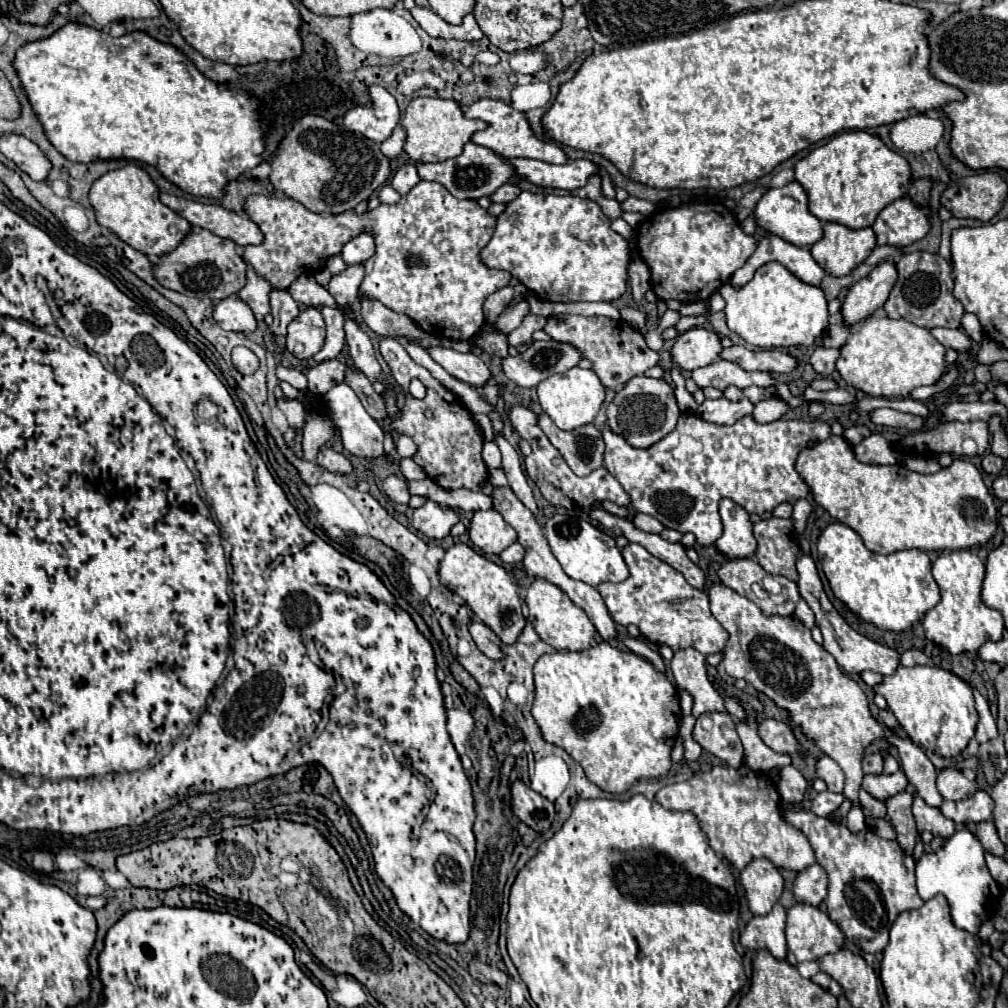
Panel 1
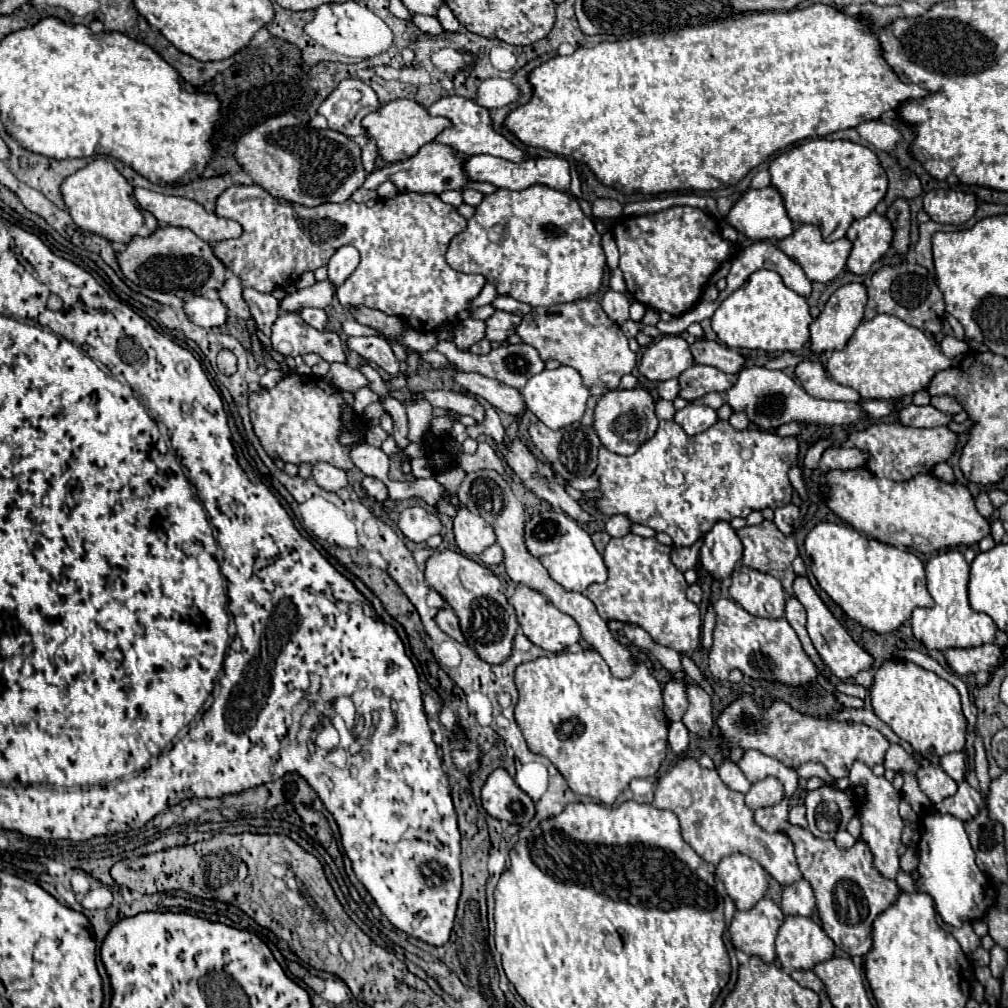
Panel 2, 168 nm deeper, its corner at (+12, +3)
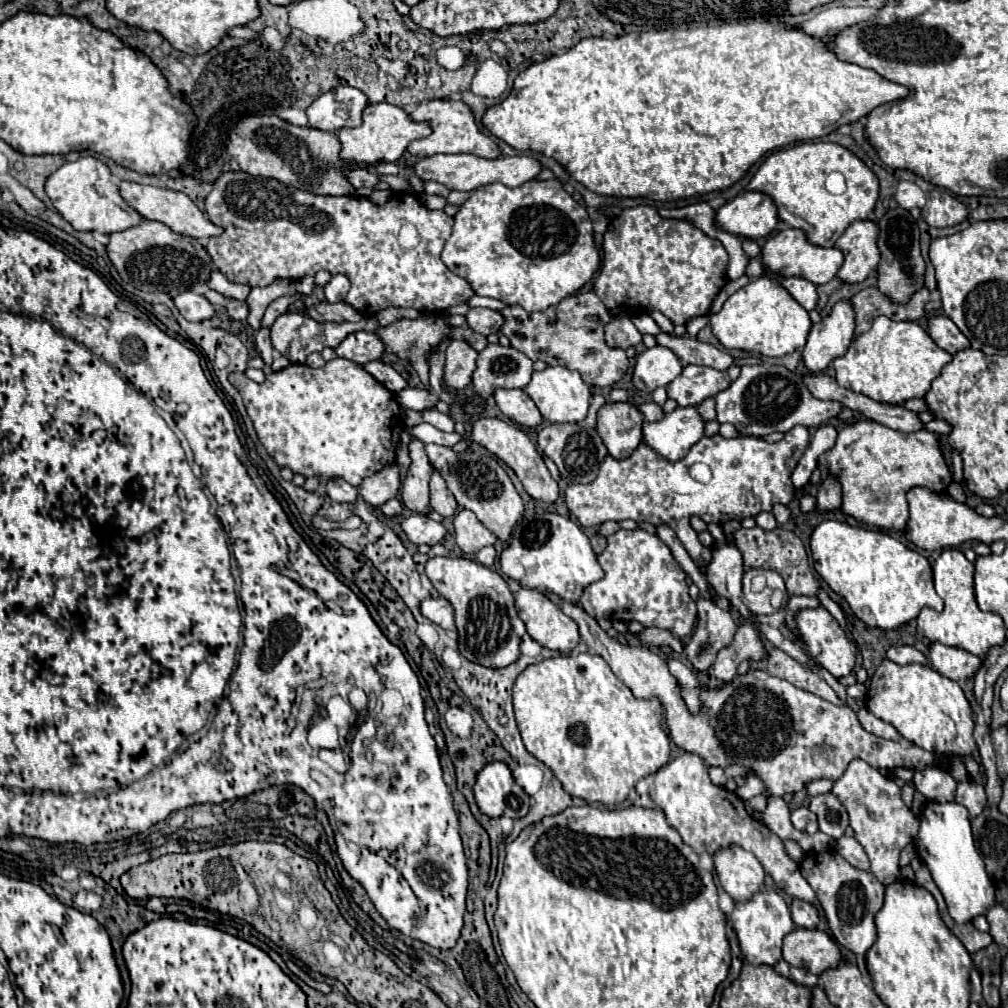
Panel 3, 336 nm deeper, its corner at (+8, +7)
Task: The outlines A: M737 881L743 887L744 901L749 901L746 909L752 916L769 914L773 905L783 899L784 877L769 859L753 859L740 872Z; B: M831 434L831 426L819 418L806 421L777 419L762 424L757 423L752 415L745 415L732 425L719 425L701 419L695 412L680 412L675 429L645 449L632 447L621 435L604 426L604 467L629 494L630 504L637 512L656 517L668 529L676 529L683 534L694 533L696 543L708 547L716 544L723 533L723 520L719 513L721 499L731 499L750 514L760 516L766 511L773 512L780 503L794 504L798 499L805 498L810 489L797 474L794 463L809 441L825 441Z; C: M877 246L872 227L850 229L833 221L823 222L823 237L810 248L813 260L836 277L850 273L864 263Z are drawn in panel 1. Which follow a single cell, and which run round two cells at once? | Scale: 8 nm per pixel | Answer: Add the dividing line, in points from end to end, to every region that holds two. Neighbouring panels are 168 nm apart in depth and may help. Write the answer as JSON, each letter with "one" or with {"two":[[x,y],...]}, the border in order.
{"A":"one","B":"one","C":"one"}

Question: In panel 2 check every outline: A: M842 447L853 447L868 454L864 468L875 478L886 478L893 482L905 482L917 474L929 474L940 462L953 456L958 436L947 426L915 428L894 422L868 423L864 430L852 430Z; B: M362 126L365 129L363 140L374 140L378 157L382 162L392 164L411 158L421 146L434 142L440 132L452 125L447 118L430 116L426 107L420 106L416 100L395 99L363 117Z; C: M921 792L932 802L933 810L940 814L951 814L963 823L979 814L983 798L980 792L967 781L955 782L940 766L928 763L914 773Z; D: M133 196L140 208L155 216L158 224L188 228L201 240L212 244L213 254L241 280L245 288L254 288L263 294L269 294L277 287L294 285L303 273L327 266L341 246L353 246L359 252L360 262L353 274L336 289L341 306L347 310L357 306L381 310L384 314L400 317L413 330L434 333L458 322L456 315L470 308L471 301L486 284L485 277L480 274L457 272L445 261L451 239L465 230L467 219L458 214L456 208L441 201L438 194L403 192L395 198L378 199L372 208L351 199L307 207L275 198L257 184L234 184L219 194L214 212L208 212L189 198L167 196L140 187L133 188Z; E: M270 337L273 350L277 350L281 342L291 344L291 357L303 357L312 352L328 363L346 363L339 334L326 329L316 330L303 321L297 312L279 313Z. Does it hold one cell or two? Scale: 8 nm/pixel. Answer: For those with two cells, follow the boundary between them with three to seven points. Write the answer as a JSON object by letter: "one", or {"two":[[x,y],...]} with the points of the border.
{"A":"one","B":"one","C":{"two":[[958,783],[957,789],[951,795],[948,795],[933,806]]},"D":{"two":[[213,213],[236,221],[240,225],[241,232],[238,237],[222,239],[212,244]]},"E":"one"}

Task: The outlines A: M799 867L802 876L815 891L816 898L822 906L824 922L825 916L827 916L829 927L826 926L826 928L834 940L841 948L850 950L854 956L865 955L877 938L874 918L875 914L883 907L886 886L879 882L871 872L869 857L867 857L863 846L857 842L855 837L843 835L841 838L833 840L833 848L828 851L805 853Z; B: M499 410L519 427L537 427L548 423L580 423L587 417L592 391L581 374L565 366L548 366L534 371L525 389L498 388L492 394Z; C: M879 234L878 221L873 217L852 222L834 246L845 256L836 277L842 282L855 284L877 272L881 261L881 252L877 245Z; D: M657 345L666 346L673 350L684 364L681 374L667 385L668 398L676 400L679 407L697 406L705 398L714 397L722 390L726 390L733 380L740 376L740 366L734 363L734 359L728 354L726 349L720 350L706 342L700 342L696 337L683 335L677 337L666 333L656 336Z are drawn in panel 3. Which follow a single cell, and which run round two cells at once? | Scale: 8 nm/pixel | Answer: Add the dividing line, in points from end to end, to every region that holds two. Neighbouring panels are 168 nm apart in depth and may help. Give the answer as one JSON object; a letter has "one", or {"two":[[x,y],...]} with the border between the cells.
{"A":{"two":[[833,849],[838,851],[853,865],[861,869],[869,869]]},"B":{"two":[[524,389],[534,405],[545,421]]},"C":"one","D":{"two":[[733,362],[727,369],[723,370],[690,363],[684,366]]}}

